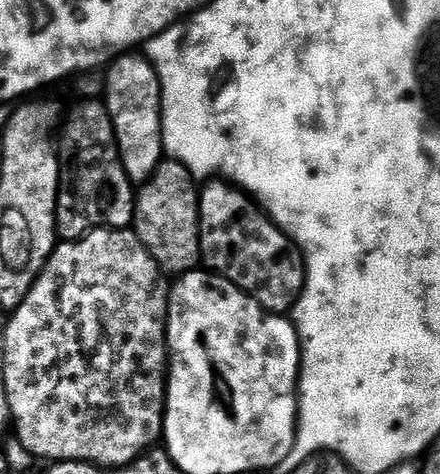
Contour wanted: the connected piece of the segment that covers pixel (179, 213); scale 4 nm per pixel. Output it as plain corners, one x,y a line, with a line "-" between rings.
166,158
147,182
140,184
133,205
132,230
166,276
180,277
201,263
197,209
199,187
195,177
175,159

